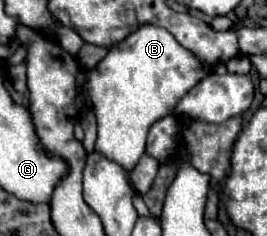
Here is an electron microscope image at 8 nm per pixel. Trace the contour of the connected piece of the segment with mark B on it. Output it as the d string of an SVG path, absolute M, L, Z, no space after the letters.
M146 24L108 50L100 64L86 70L84 96L90 100L98 120L96 152L130 170L146 148L148 128L174 112L178 100L204 76L210 74L202 60L180 46L176 38L160 26Z

